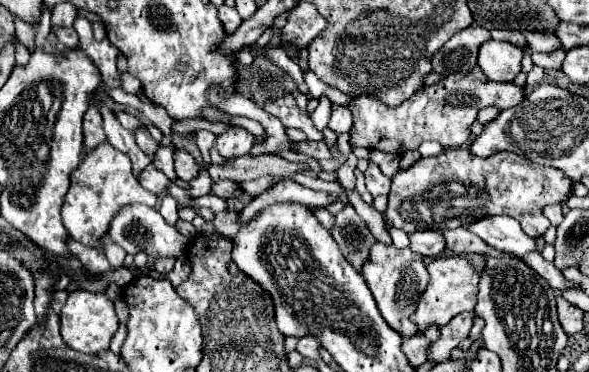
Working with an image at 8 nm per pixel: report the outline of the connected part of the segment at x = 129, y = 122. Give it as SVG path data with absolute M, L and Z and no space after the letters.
M117 113L117 119L119 119L121 125L123 125L125 129L129 129L131 133L135 133L135 129L143 127L143 121L137 119L137 117L133 117L133 115L129 115L129 113Z

